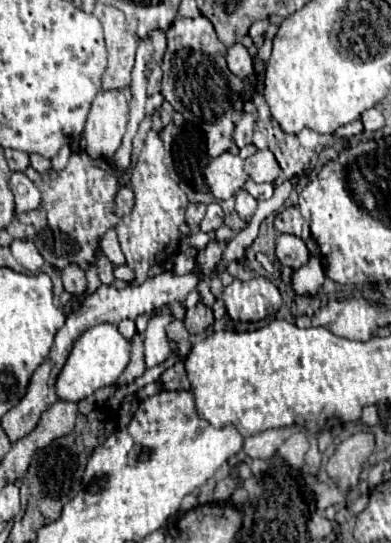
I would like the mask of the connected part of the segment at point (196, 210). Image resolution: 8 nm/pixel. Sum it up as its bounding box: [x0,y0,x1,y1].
[187,204,205,232]

